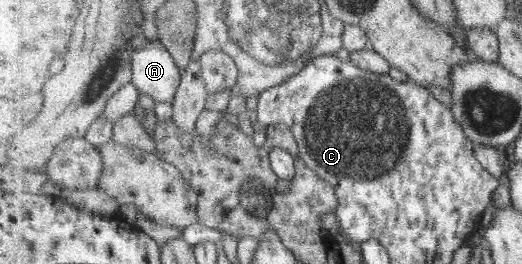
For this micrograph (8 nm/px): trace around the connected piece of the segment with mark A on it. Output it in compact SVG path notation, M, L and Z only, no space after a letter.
M161 40L147 41L132 56L133 83L155 102L172 104L182 74L171 52Z

